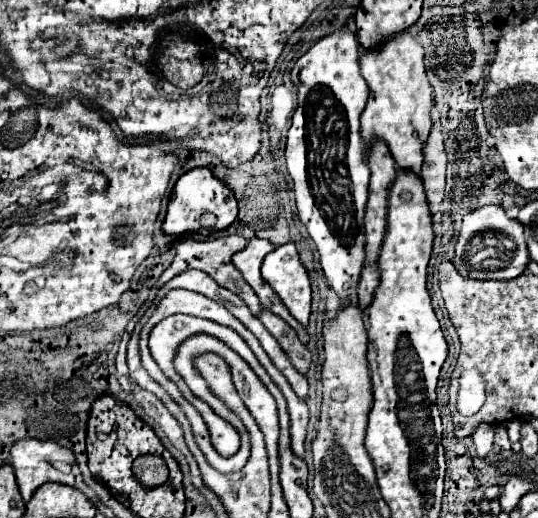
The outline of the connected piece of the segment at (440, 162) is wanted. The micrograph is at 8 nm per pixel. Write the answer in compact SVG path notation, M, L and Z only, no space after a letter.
M438 129L438 135L428 139L424 147L424 165L420 171L426 183L426 195L428 195L428 205L432 213L436 213L440 209L440 203L444 201L446 173L448 173L448 155L442 143L442 129Z

